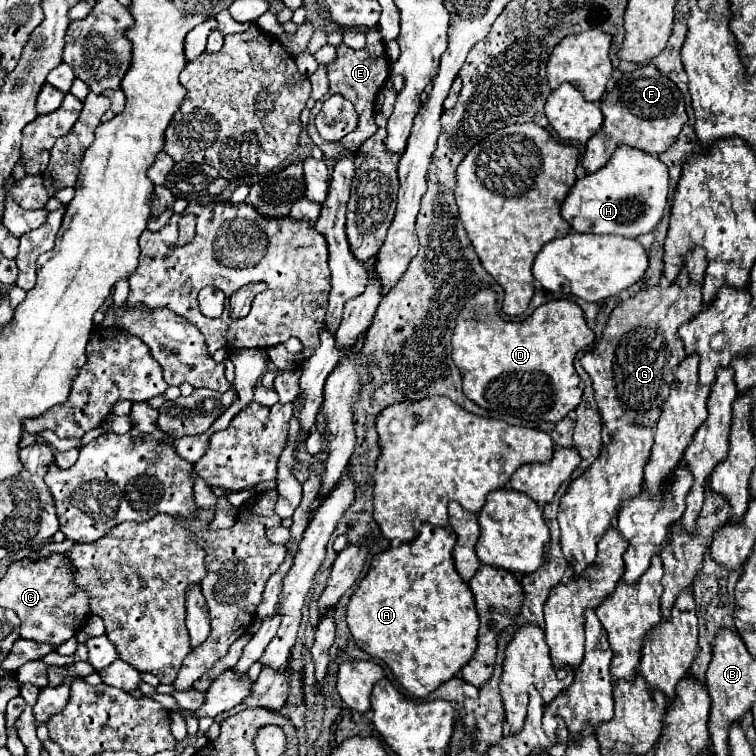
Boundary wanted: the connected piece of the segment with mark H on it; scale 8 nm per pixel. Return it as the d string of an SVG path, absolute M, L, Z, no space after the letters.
M621 146L609 158L609 162L593 174L579 178L563 200L561 214L577 232L593 232L593 234L617 234L625 238L637 238L651 232L663 218L669 196L669 168L659 162L657 154L645 154L631 146Z

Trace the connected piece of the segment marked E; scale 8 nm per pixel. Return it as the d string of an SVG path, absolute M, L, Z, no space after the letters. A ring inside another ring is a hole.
M375 28L375 30L369 30L365 32L367 34L367 44L365 48L361 50L353 50L345 44L339 44L337 46L337 60L333 64L327 66L327 74L329 74L329 92L324 97L318 100L314 107L310 110L309 125L307 126L307 133L309 138L323 150L323 154L329 158L329 160L335 160L339 158L341 154L345 152L355 152L371 134L373 130L377 130L375 126L375 96L377 92L383 88L383 82L387 80L389 76L389 62L385 58L385 52L383 52L383 36L381 32ZM331 94L343 94L351 104L355 104L355 110L359 114L359 124L357 124L357 130L349 132L345 138L337 140L337 142L327 142L319 136L314 121L315 116L321 110L323 102L331 96Z

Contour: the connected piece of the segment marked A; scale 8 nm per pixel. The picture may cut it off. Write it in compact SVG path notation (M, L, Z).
M423 524L415 540L389 548L373 558L367 576L347 604L347 626L355 644L369 656L383 660L393 670L399 684L415 698L425 698L461 672L477 648L479 618L475 598L469 584L461 582L461 576L453 566L455 540L453 530Z

